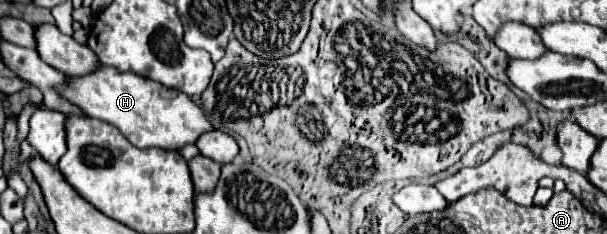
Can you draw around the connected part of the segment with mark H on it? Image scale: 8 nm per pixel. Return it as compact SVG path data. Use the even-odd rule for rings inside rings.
M100 65L94 73L84 77L72 77L70 85L62 89L70 101L86 109L88 117L96 117L120 129L120 133L136 147L160 147L160 149L182 149L184 145L196 143L202 133L212 131L212 123L204 111L184 93L164 87L148 77L136 73L120 73L114 67Z

